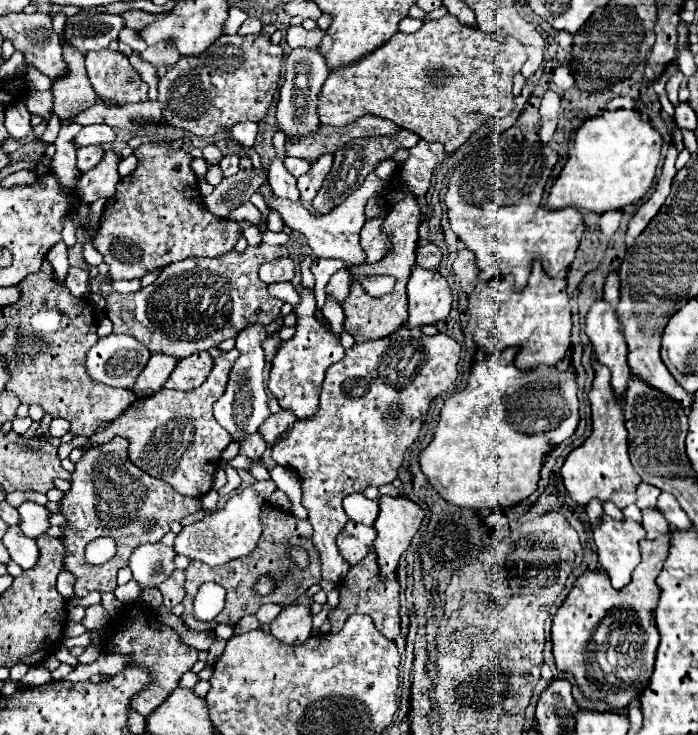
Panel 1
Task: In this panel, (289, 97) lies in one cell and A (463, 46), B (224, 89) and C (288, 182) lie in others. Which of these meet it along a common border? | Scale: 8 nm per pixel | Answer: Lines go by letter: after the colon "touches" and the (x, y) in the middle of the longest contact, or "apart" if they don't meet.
A: touches (319, 94)
B: touches (282, 65)
C: touches (281, 131)

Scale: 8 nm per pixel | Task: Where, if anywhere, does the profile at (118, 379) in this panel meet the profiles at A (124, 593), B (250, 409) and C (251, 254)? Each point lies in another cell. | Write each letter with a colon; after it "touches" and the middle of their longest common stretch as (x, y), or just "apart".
A: apart
B: apart
C: touches (125, 334)

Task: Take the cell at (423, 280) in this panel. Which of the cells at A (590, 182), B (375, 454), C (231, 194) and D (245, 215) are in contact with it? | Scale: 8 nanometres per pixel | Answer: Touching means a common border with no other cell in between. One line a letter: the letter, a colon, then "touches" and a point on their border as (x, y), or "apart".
A: apart
B: touches (412, 328)
C: apart
D: apart

